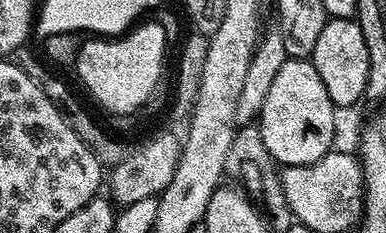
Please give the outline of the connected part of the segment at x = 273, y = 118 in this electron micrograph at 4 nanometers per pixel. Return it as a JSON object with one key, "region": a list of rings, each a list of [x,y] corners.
{"region":[[[311,59],[283,61],[285,64],[272,76],[268,89],[264,92],[264,101],[258,104],[258,127],[262,134],[262,142],[266,142],[266,150],[275,158],[280,166],[302,166],[318,162],[326,153],[333,151],[336,140],[336,115],[338,109],[333,104],[330,94],[326,94],[326,85],[314,70]]]}

